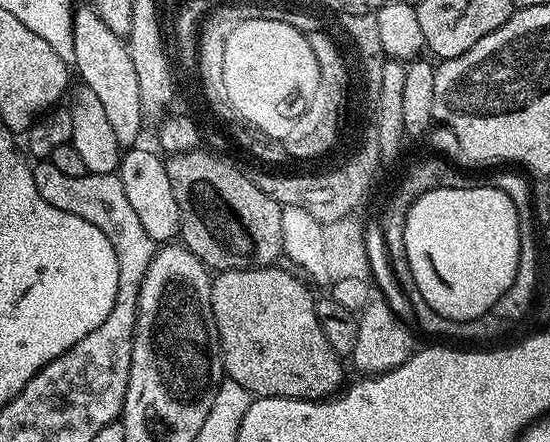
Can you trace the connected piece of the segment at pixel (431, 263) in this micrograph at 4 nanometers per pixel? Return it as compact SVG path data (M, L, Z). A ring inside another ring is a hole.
M475 184L468 188L436 188L414 201L406 214L404 248L410 265L413 289L440 316L452 321L470 321L493 311L496 300L508 292L520 260L520 228L516 204L504 192Z

